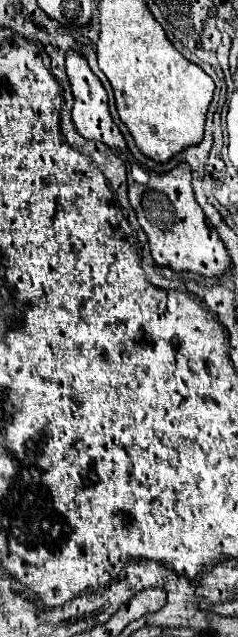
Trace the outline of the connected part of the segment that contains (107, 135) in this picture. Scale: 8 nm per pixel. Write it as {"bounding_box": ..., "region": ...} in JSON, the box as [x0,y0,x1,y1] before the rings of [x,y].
{"bounding_box":[66,50,128,152],"region":[[[68,50],[68,54],[66,54],[66,74],[68,74],[72,96],[74,96],[72,122],[78,130],[78,134],[88,138],[88,140],[104,142],[114,152],[126,152],[128,150],[126,140],[124,140],[120,128],[114,124],[114,120],[110,116],[110,110],[108,110],[108,94],[106,94],[102,82],[98,80],[98,76],[90,70],[88,60],[84,58],[84,54],[78,54],[78,50]]]}

